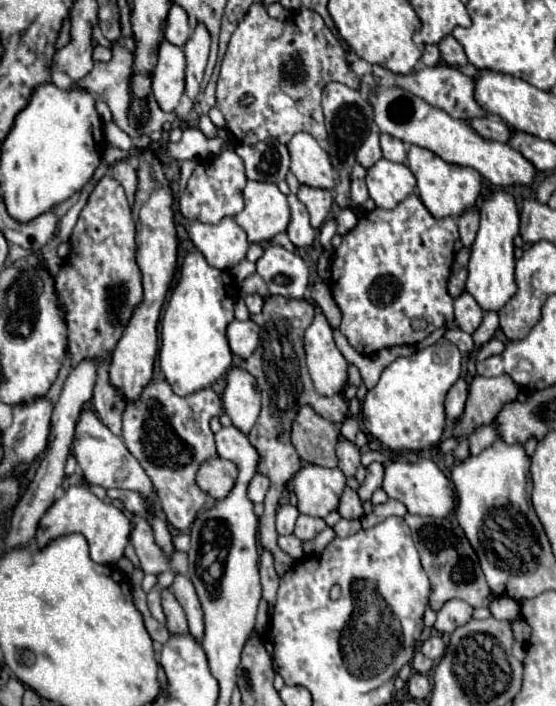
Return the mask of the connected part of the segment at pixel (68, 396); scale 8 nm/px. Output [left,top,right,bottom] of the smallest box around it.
[4,360,96,552]

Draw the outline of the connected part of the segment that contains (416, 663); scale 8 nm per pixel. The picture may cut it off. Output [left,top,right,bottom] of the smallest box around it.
[412,652,434,674]

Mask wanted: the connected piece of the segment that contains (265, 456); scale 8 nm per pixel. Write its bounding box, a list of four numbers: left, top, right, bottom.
[246,296,348,576]

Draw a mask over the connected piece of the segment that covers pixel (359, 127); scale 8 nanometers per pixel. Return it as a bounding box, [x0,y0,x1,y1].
[322,82,374,208]

